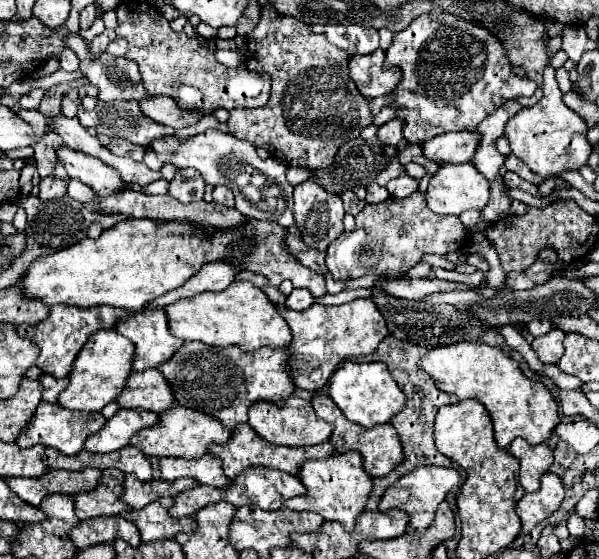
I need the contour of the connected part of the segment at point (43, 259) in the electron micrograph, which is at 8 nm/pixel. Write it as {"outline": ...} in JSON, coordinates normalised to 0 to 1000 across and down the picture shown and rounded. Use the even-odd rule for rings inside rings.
{"outline":[[[214,390],[174,411],[160,429],[140,426],[117,444],[60,462],[33,497],[33,515],[40,537],[67,537],[77,547],[114,544],[154,551],[177,544],[230,558],[257,533],[304,512],[344,469],[374,465],[407,483],[441,490],[454,512],[464,512],[471,501],[487,501],[491,515],[514,515],[528,533],[541,530],[541,494],[504,476],[474,447],[474,419],[477,408],[464,401],[414,394],[414,404],[404,411],[357,411],[354,429],[334,429],[334,422],[321,422],[314,408],[301,408],[301,397],[260,401],[260,394],[250,390]]]}

